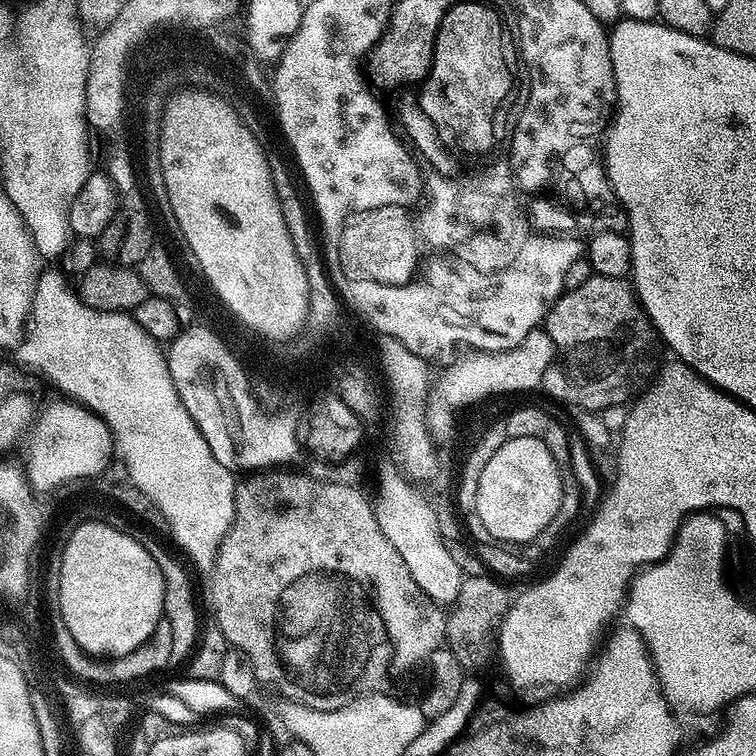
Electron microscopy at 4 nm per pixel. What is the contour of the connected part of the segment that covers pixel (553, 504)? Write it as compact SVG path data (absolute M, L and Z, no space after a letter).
M534 436L508 438L486 464L478 480L476 516L480 527L498 542L530 543L536 540L564 500L564 483L546 446Z

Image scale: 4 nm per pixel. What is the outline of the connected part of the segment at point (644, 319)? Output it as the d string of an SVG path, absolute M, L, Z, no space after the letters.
M593 274L589 280L582 282L582 286L561 292L548 309L542 328L547 332L554 349L554 362L544 375L543 391L548 391L554 399L561 400L564 404L576 404L581 409L603 410L615 404L624 404L627 396L633 395L632 388L628 385L632 380L631 374L616 372L624 360L624 351L628 344L636 340L636 364L644 372L651 373L657 367L656 359L660 356L660 348L662 352L660 335L656 333L652 319L640 307L635 287L627 279L619 280Z

